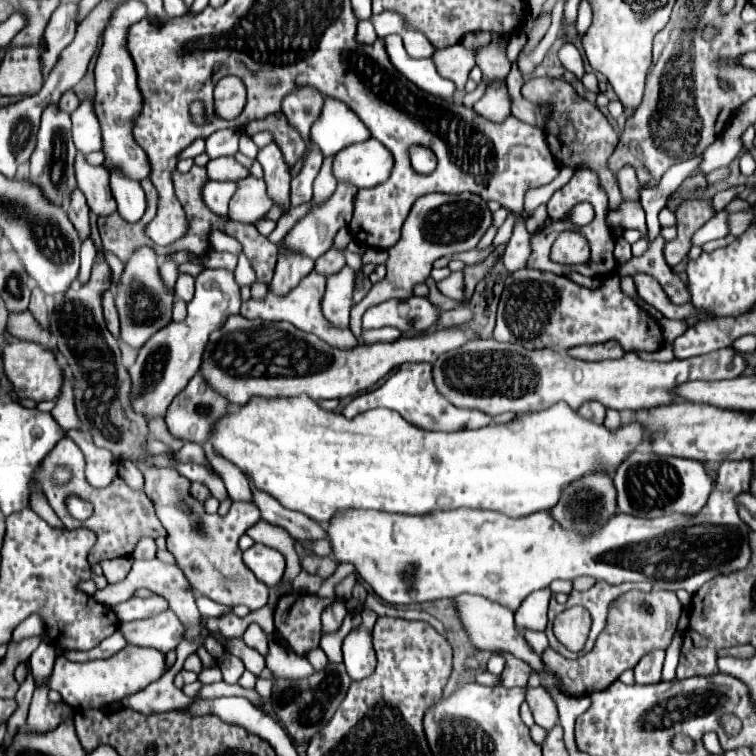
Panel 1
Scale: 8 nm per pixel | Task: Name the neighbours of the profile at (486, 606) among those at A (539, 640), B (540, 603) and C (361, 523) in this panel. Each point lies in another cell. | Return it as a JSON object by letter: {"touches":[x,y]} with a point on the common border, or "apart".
{"A":{"touches":[529,645]},"B":{"touches":[515,624]},"C":{"touches":[487,599]}}

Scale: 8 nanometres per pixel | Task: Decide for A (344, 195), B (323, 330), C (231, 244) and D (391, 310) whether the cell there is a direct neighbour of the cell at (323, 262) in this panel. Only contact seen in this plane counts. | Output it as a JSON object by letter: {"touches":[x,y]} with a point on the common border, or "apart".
{"A":{"touches":[323,253]},"B":{"touches":[320,274]},"C":"apart","D":"apart"}

